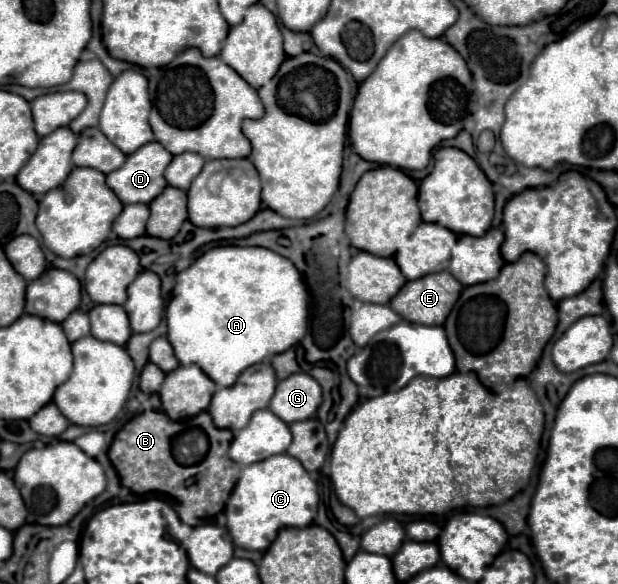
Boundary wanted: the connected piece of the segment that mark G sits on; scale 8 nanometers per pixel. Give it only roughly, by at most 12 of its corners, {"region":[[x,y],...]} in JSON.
{"region":[[310,374],[278,382],[270,402],[286,424],[308,420],[322,402]]}

